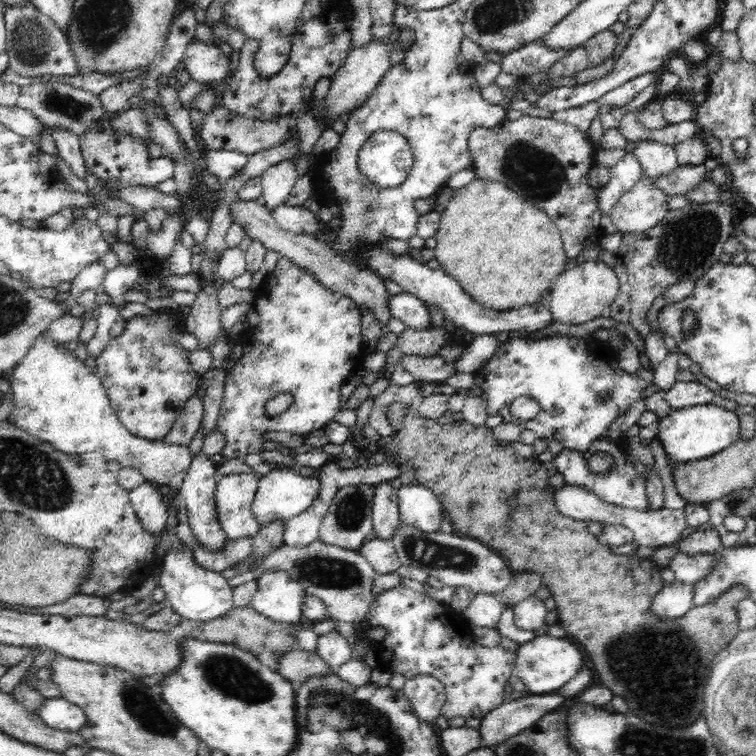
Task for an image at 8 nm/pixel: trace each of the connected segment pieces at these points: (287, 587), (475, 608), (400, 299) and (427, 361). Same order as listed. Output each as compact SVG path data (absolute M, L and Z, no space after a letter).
M269 571L258 578L258 588L249 608L284 624L297 624L303 614L306 591L288 573Z
M478 594L472 603L460 613L466 618L470 627L482 626L496 630L498 620L503 612L502 603L493 595Z
M400 293L388 298L390 313L399 318L406 327L422 331L431 329L430 311L428 305L417 296L410 293Z
M404 355L401 365L408 374L412 374L415 381L444 383L452 374L456 374L454 361L446 361L436 355L430 358Z

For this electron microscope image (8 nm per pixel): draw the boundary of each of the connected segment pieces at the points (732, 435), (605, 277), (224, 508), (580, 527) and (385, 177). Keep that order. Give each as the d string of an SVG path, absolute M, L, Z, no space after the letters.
M714 403L696 404L671 411L657 422L657 437L667 456L679 463L697 461L728 448L740 439L740 421L735 411Z
M598 256L564 270L554 281L546 300L555 320L562 324L580 325L607 314L619 290L620 279L614 267L610 267Z
M255 471L218 477L216 512L228 540L254 538L260 530L251 511L259 477Z
M392 403L387 409L387 419L392 425L394 438L384 446L385 455L388 459L394 460L401 464L406 464L410 468L414 468L416 484L429 488L438 497L442 505L445 516L450 518L450 523L454 528L454 533L461 537L469 537L478 540L484 545L488 545L492 550L499 551L499 556L502 556L509 565L509 568L515 573L536 573L541 576L543 588L548 589L552 593L552 598L556 601L556 623L560 628L566 631L566 638L578 640L576 644L580 644L584 648L584 652L588 654L590 662L594 665L594 670L598 670L598 678L602 680L602 684L606 684L609 689L616 696L626 698L628 702L628 712L636 715L638 718L644 719L650 724L658 726L666 726L670 728L681 728L684 726L692 726L692 722L696 722L702 714L702 694L704 694L705 685L711 676L711 669L713 668L714 658L718 652L721 652L734 639L737 632L740 631L738 624L737 607L738 602L750 599L749 591L746 586L732 586L728 592L724 592L720 598L716 598L714 602L710 602L704 606L693 606L689 614L680 616L680 618L666 619L657 618L650 613L650 606L656 594L662 590L666 582L662 579L662 569L657 566L654 560L645 560L644 558L631 558L630 555L614 554L609 546L600 544L594 534L588 531L587 524L580 520L572 519L564 516L554 503L554 494L556 488L550 485L548 481L548 470L544 467L544 463L539 461L532 461L532 458L522 457L517 455L512 447L512 443L504 443L499 441L493 435L493 429L487 427L485 424L474 426L464 419L440 425L436 419L429 419L420 416L417 409L407 407L402 403Z
M392 130L372 133L360 147L357 163L363 176L378 187L400 187L412 170L414 153L408 139Z

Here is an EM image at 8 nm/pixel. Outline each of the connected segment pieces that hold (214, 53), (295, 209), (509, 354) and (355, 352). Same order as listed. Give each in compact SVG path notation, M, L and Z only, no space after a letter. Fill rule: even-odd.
M192 38L187 47L183 60L185 70L191 75L191 79L206 85L218 85L224 81L230 81L230 60L218 46L208 46L196 38Z
M282 204L271 210L280 228L298 234L308 234L314 238L321 238L324 242L337 239L339 229L327 230L326 222L316 219L316 212L310 212L300 205L287 206Z
M512 334L509 339L499 344L494 356L477 371L474 385L480 386L488 396L486 402L489 414L502 415L506 422L519 422L511 413L513 400L519 396L533 398L540 405L540 412L534 420L520 423L521 430L534 431L537 438L553 436L564 449L577 451L589 449L592 442L604 434L608 427L640 398L642 390L646 388L644 379L620 368L618 351L613 350L607 341L560 334L536 340L526 335Z
M280 257L273 274L267 277L263 287L259 293L257 293L252 306L259 314L259 324L256 327L250 328L246 335L236 339L238 344L243 346L243 354L242 358L228 370L226 375L222 404L215 425L226 435L226 444L224 444L222 452L220 452L226 459L236 459L238 456L259 454L264 451L262 445L266 441L266 437L264 436L266 436L267 432L290 432L290 434L303 436L305 434L308 435L313 430L324 428L333 420L336 412L340 410L340 388L342 388L344 380L346 380L350 373L363 366L366 355L362 346L362 313L360 313L358 305L350 297L344 296L338 293L338 291L326 288L322 283L316 281L310 271L300 268L296 263L292 262L292 260L286 259L286 257ZM280 393L290 393L293 398L292 404L290 404L288 410L284 410L282 414L270 416L267 414L265 404L269 398L275 397Z

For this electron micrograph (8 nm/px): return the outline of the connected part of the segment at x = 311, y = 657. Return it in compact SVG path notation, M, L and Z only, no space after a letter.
M294 648L277 659L276 673L295 685L306 682L312 676L324 676L336 672L316 653Z

